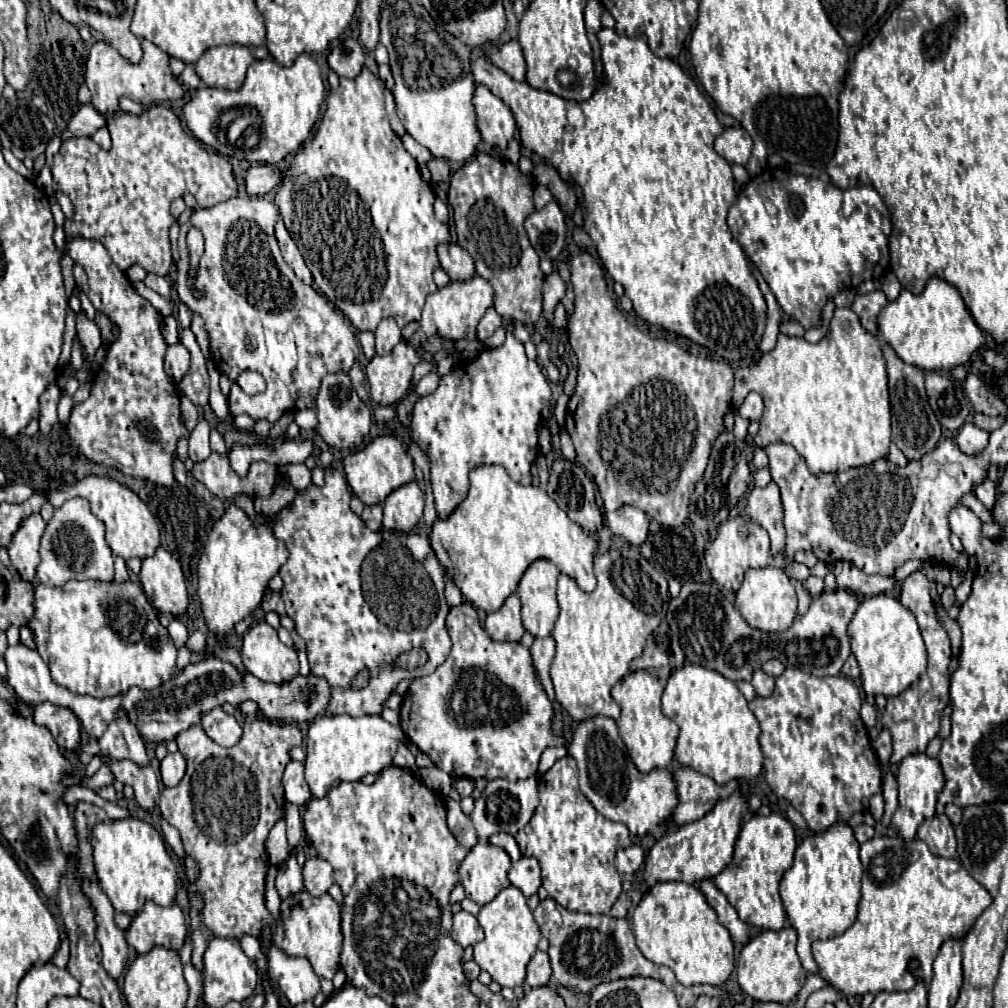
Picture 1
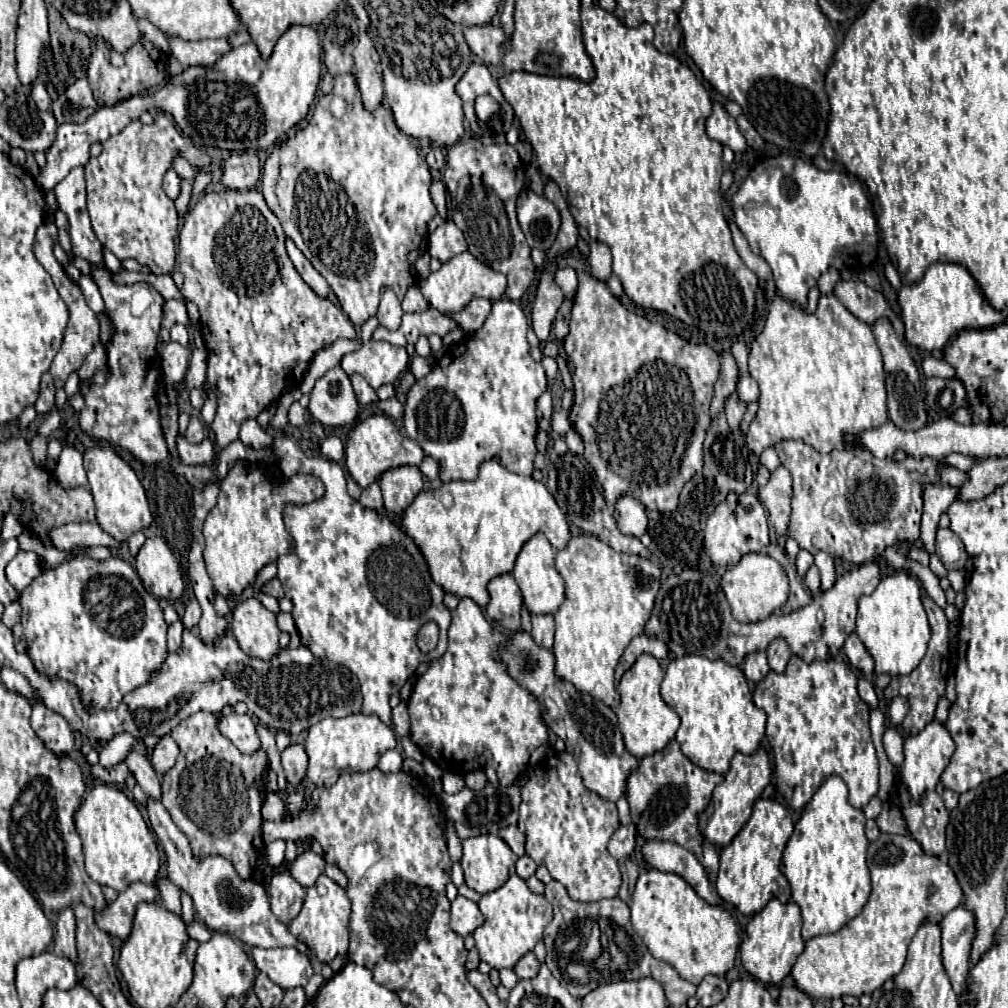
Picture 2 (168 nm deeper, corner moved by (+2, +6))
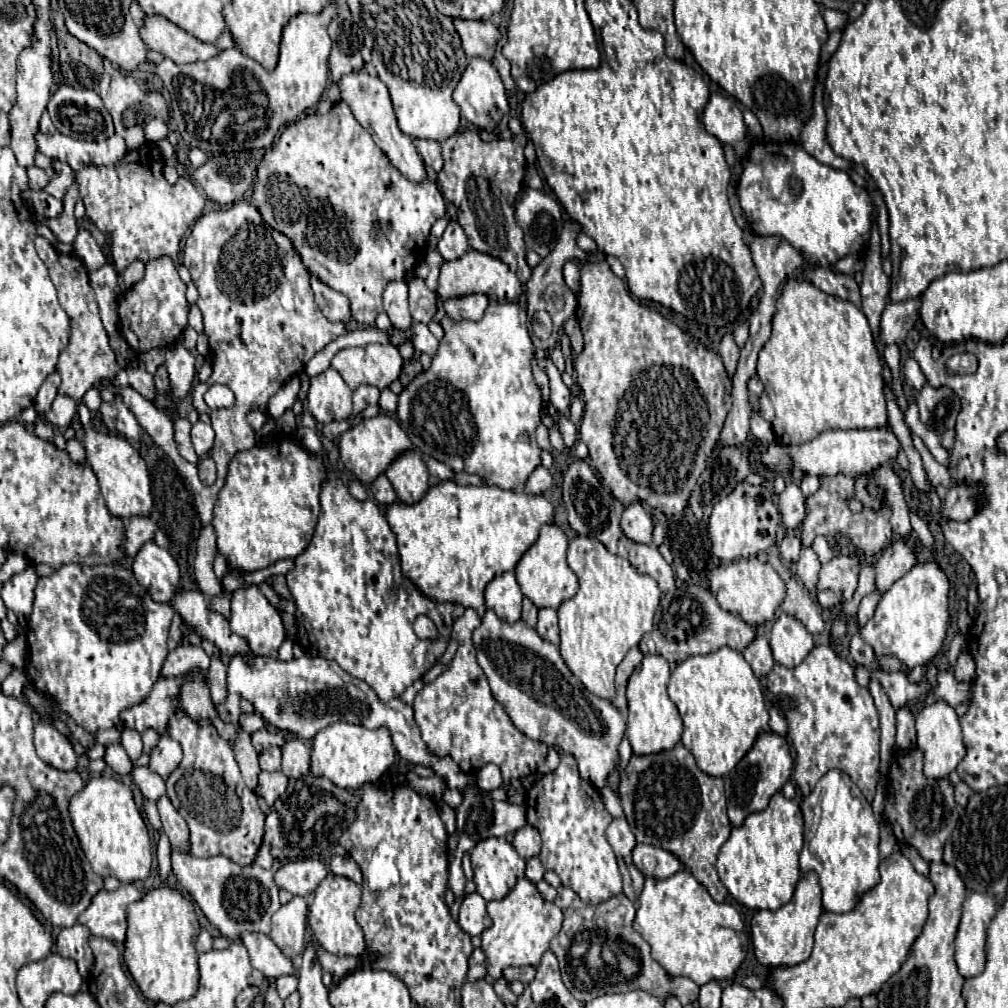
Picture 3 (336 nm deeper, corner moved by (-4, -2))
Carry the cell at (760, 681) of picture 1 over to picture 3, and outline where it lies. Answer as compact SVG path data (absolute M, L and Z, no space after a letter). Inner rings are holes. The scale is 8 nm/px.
M757 635L751 641L751 645L743 651L743 657L751 665L751 669L757 677L765 677L771 671L771 667L775 665L773 655L771 655L771 647L769 647L769 641L765 635Z

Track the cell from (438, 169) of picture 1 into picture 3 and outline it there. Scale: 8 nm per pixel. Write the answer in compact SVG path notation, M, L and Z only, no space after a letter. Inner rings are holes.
M413 139L419 155L423 157L425 165L431 167L433 171L441 171L443 169L443 157L441 157L441 145L437 141L429 141L429 139Z

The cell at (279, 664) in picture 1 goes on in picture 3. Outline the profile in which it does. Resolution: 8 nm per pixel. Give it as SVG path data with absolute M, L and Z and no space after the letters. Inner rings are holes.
M249 585L247 589L237 589L231 593L231 615L229 615L229 627L233 633L245 637L249 641L249 647L255 655L263 657L277 657L277 649L285 641L285 627L281 621L279 611L267 601L267 597L259 591L257 585Z

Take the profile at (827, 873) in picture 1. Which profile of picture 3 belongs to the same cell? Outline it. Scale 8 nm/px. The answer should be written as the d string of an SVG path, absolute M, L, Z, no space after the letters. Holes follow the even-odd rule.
M837 769L819 779L815 789L803 799L801 809L805 821L817 821L813 833L807 829L807 839L799 853L801 871L817 871L825 911L851 911L859 895L879 883L879 821L859 787L847 773Z

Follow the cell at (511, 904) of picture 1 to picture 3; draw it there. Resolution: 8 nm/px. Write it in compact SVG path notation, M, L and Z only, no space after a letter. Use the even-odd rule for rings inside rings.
M519 879L517 885L509 891L507 897L499 901L489 901L487 903L487 913L493 919L493 925L483 931L481 939L481 949L485 951L487 957L487 973L498 980L502 977L502 971L505 967L523 967L531 965L537 967L543 953L549 949L551 939L559 933L563 913L555 903L545 901L535 883L529 879Z

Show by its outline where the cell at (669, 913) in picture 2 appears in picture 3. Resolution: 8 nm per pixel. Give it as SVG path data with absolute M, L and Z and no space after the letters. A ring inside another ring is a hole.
M685 869L667 879L645 879L633 927L651 945L653 959L667 973L689 977L697 985L731 977L747 955L747 935L739 910L729 903L715 903Z

